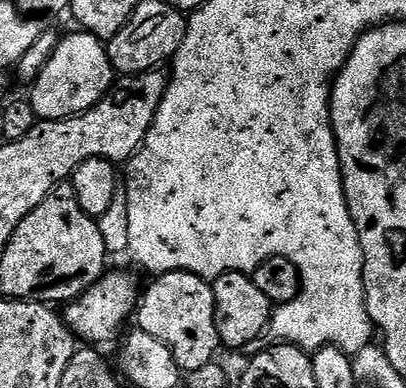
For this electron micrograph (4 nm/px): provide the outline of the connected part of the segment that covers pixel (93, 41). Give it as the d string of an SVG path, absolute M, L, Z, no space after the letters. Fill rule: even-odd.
M84 30L76 31L58 39L51 58L47 58L43 70L32 81L33 93L28 93L27 99L37 120L66 120L91 110L91 106L98 104L115 83L106 41Z

